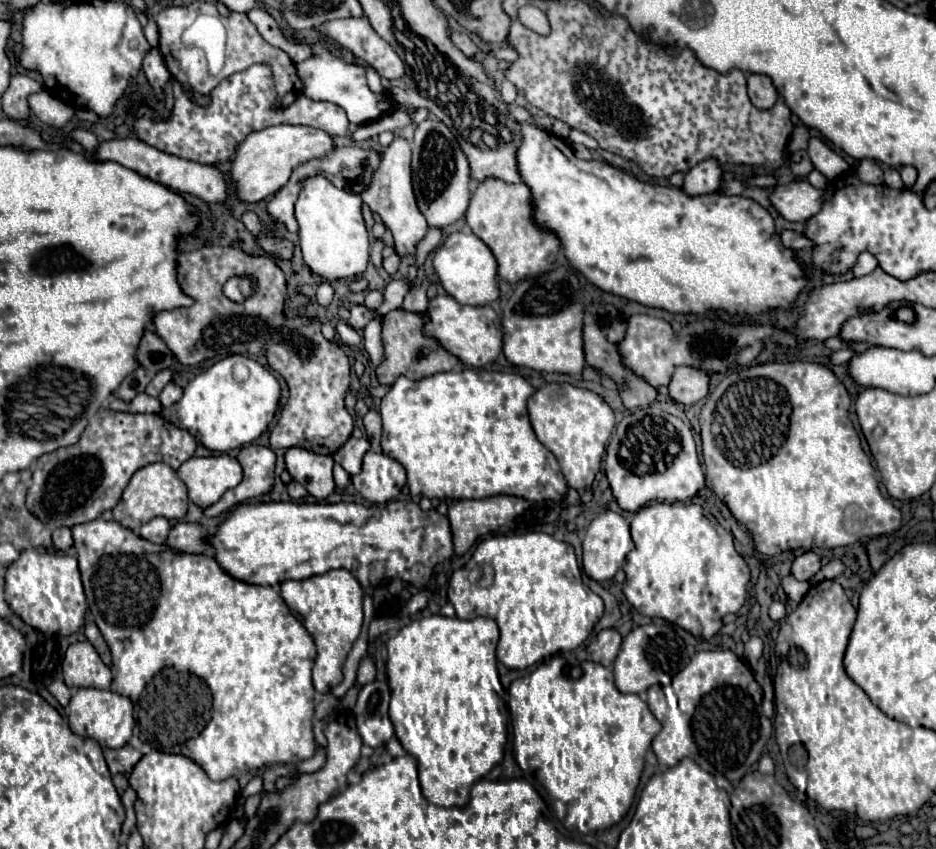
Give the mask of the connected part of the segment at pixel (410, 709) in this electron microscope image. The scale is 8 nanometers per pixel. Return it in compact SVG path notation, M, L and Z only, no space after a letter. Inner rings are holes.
M429 616L403 626L387 642L387 682L391 688L389 718L395 736L407 754L417 758L418 779L427 802L441 808L463 808L471 784L503 760L507 742L508 712L505 689L499 680L496 648L499 628L493 618L459 620Z

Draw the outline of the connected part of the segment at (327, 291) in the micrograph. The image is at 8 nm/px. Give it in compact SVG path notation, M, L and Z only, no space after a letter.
M323 282L319 288L317 288L317 304L319 306L329 306L333 300L333 288L329 286L329 282Z

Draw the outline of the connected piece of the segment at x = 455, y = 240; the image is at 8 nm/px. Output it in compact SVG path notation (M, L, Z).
M453 232L445 238L439 250L433 254L433 268L439 276L445 292L453 296L459 304L485 306L499 296L497 288L497 262L489 248L473 234Z

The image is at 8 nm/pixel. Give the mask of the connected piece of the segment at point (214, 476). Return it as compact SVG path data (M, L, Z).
M229 454L207 458L193 456L181 464L177 476L187 486L189 500L193 500L201 508L209 508L229 488L235 488L241 482L243 470L237 458Z

